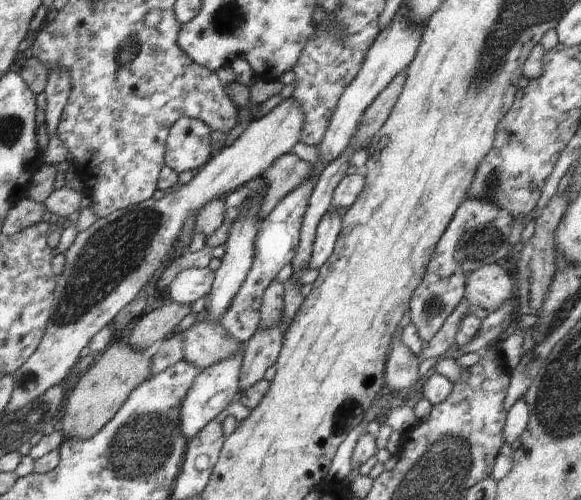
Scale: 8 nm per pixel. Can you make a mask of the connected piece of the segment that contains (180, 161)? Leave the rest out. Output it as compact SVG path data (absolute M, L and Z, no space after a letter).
M181 117L172 124L166 140L164 161L181 175L197 172L213 156L210 126L202 120Z

